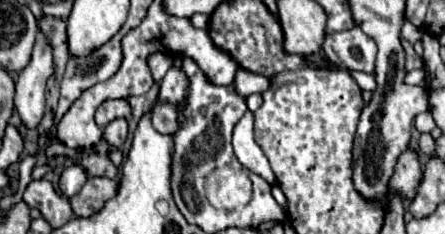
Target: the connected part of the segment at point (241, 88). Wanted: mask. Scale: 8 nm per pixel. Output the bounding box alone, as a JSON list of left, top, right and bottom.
[235,69,271,97]

